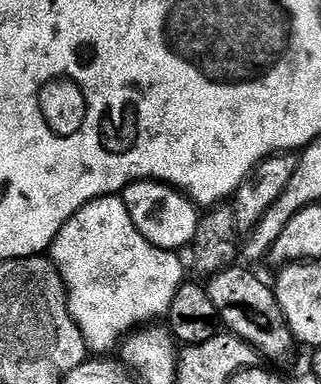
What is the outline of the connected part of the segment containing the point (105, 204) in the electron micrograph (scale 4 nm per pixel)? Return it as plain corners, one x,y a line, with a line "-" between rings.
111,195
109,197
97,197
98,205
92,204
90,201
87,209
86,206
80,207
80,211
76,211
76,215
72,215
72,219
68,219
68,223
64,223
66,233
58,232
53,245
48,250
49,260
54,262
58,273
62,276
62,281
66,285
66,298
70,300
70,314
73,315
75,323
80,327
80,331
86,340
86,348
91,354
106,355
111,351
109,349
117,350
120,342
129,337
131,333
135,332
139,327
145,326
147,323
154,323
157,317
165,318
170,312
173,299
176,297
177,289
183,284
186,276
186,269
182,266
182,261
177,252
168,249
158,249
152,243
148,243
148,239
144,239
144,235
140,235
140,231
136,231
136,223
132,223
132,215
128,215
128,207
124,207
124,203
118,205
121,196

